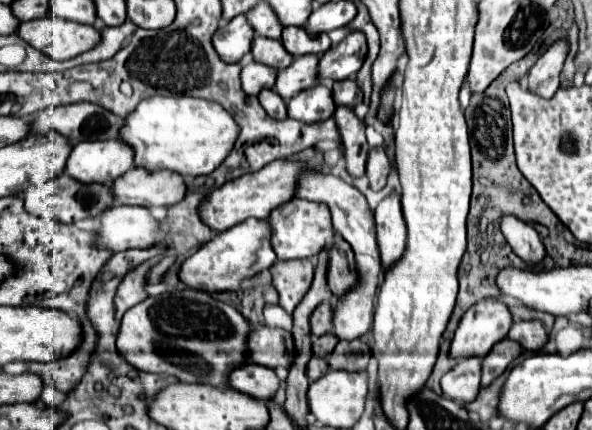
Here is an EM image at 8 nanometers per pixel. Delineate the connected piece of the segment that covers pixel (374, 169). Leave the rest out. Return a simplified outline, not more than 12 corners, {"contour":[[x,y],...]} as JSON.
{"contour":[[384,147],[370,149],[366,175],[370,187],[386,185],[392,163]]}

